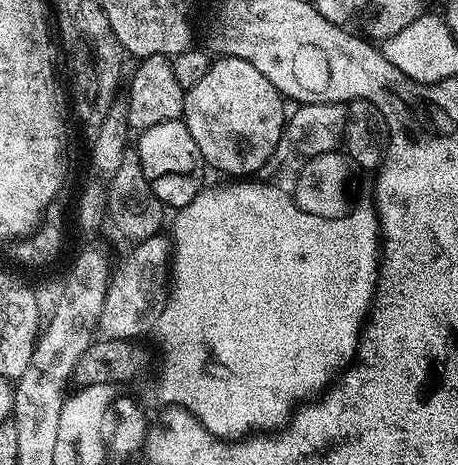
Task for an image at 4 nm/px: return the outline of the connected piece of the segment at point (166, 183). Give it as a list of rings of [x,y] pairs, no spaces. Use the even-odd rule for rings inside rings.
[[[185,119],[160,122],[160,126],[141,129],[136,136],[136,151],[144,170],[144,178],[148,178],[148,186],[152,186],[152,194],[156,194],[156,198],[160,198],[167,209],[177,210],[188,206],[188,202],[192,202],[192,198],[203,191],[207,183],[208,165]]]

